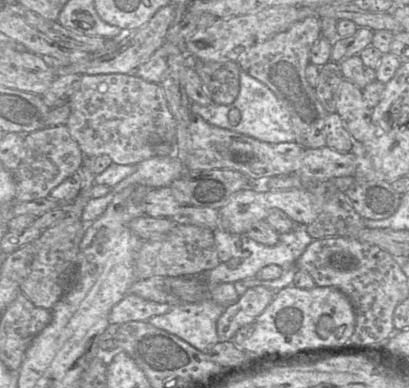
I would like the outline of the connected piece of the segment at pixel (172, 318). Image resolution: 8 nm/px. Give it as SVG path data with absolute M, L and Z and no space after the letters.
M205 299L196 303L174 303L171 309L162 315L147 321L186 341L202 353L207 353L219 340L217 321L225 307Z

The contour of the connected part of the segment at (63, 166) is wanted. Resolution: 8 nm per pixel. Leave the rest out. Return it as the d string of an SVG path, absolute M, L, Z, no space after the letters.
M66 125L45 127L24 135L24 157L13 172L16 202L47 198L51 191L82 166L85 156Z

